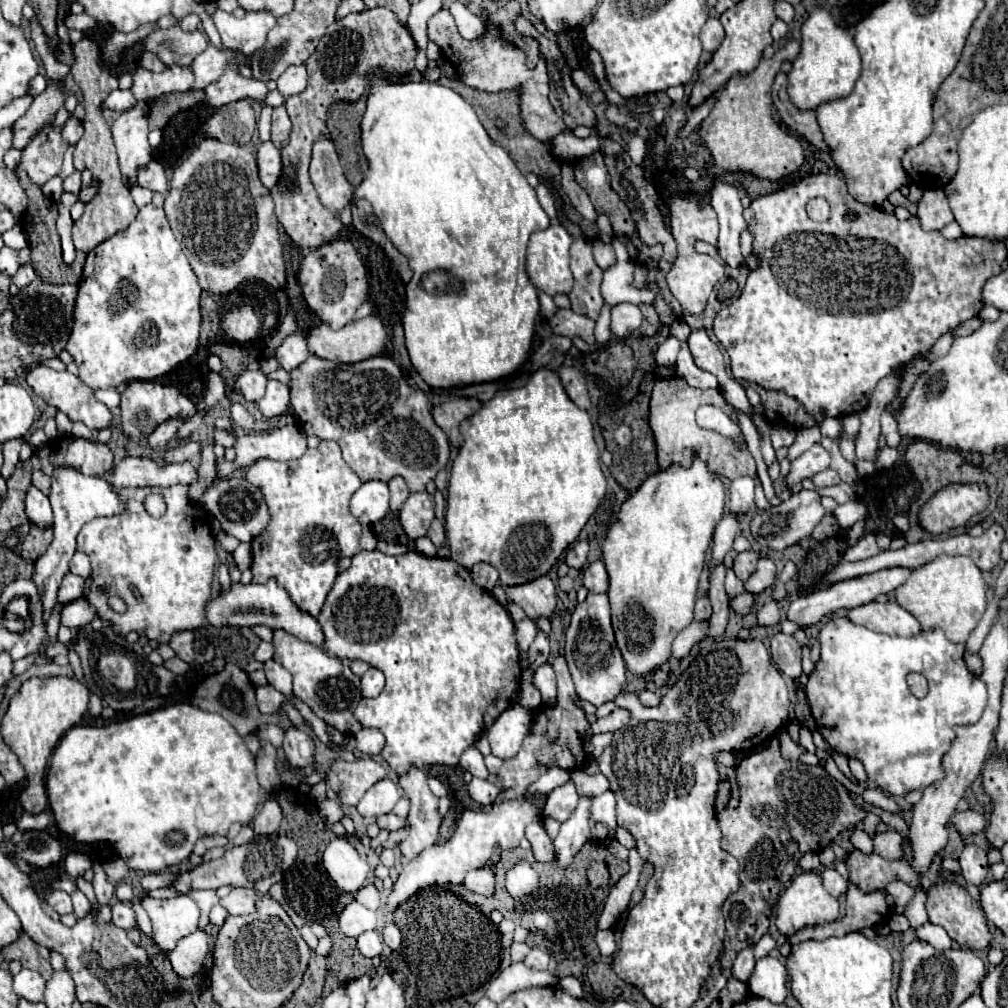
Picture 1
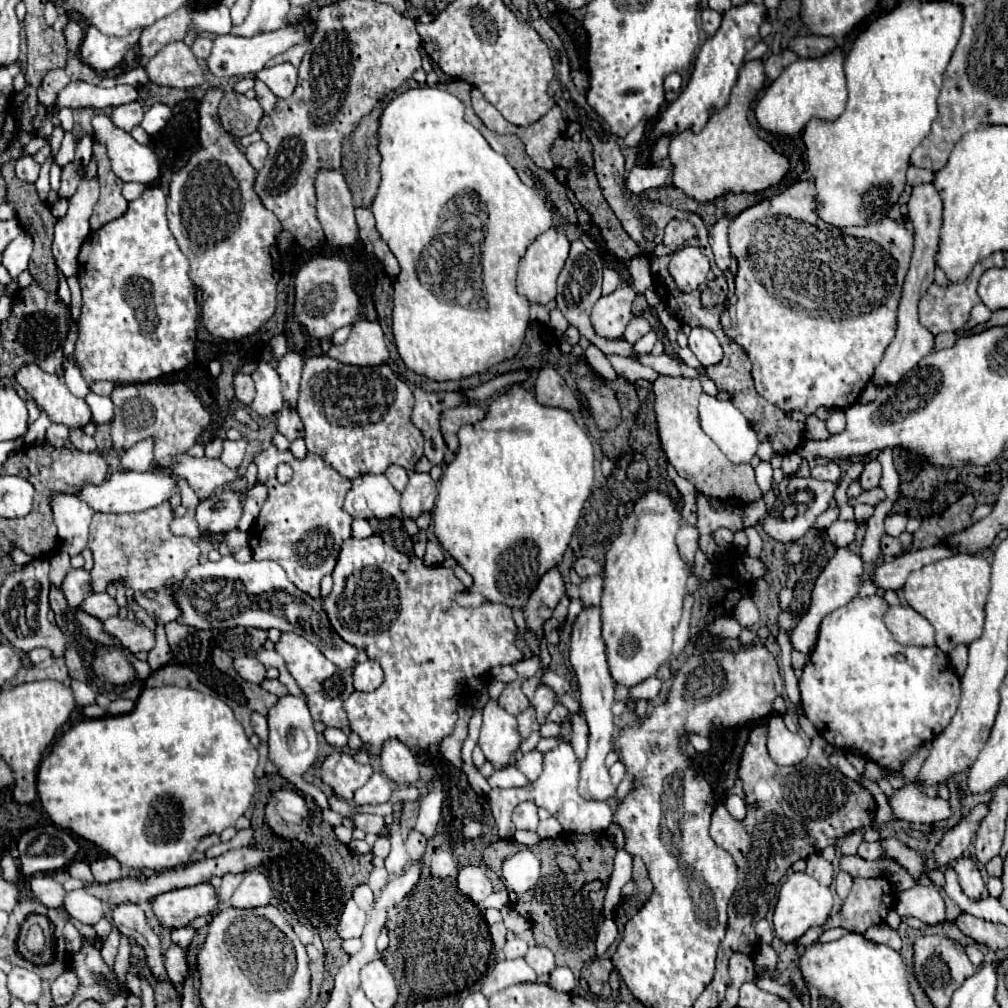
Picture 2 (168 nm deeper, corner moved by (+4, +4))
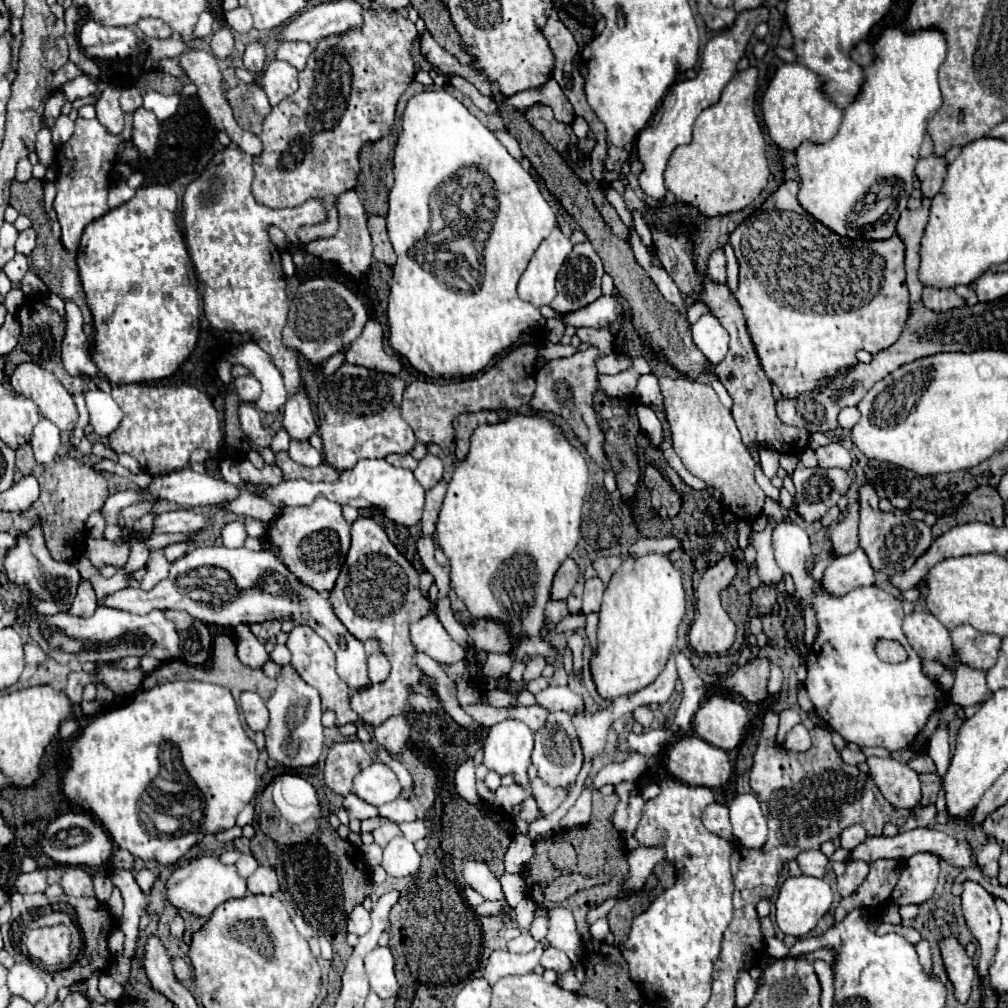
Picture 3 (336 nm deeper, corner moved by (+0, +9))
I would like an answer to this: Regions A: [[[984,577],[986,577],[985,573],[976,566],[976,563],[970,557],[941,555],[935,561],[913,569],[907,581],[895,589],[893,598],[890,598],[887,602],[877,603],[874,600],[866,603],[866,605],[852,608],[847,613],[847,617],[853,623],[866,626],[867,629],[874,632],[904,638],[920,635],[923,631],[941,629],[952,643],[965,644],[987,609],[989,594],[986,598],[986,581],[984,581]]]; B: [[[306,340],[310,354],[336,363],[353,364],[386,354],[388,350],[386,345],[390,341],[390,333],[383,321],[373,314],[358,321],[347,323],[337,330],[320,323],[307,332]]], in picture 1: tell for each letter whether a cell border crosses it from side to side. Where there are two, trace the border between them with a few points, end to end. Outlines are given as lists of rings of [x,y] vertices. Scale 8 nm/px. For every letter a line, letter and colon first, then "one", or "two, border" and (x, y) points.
A: two, border (893, 597), (917, 620), (923, 630)
B: one

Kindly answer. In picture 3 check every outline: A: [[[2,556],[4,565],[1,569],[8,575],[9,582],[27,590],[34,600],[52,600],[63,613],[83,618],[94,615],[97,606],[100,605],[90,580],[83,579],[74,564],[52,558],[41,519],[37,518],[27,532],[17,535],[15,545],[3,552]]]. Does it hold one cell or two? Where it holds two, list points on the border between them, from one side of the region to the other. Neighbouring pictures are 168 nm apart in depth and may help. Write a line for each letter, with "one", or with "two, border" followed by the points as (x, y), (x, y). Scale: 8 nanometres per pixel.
A: two, border (83, 579), (79, 583), (67, 612)

